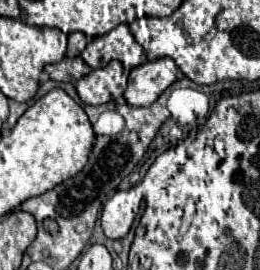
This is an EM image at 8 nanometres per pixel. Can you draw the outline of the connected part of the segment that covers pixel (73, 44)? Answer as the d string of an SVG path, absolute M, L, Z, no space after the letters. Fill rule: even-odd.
M71 33L69 35L69 45L67 45L67 57L77 57L87 45L87 37L83 33Z

